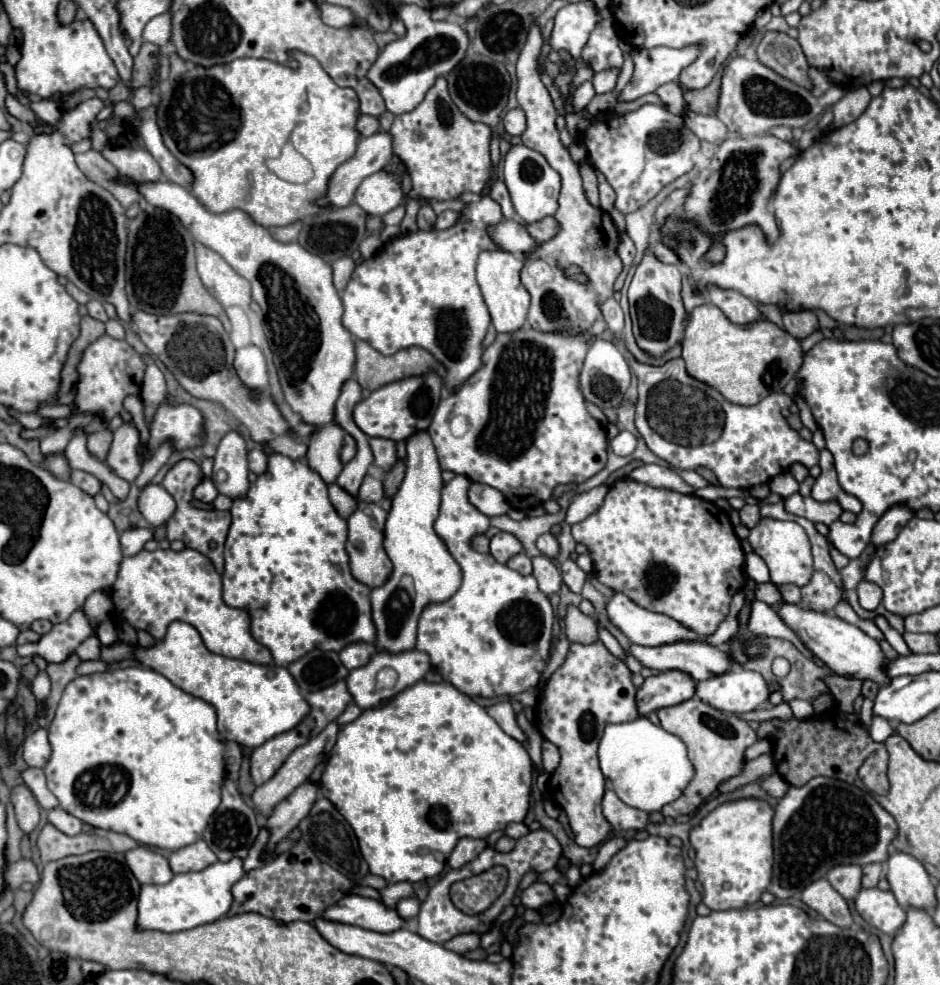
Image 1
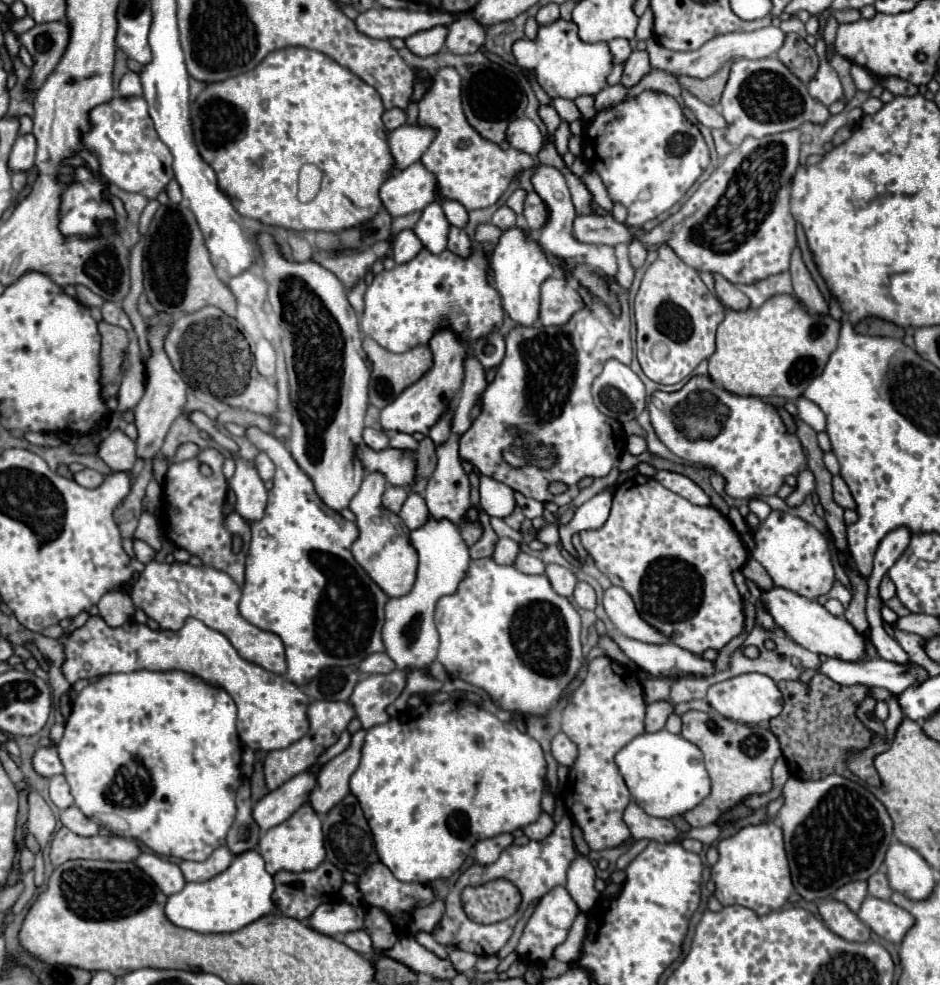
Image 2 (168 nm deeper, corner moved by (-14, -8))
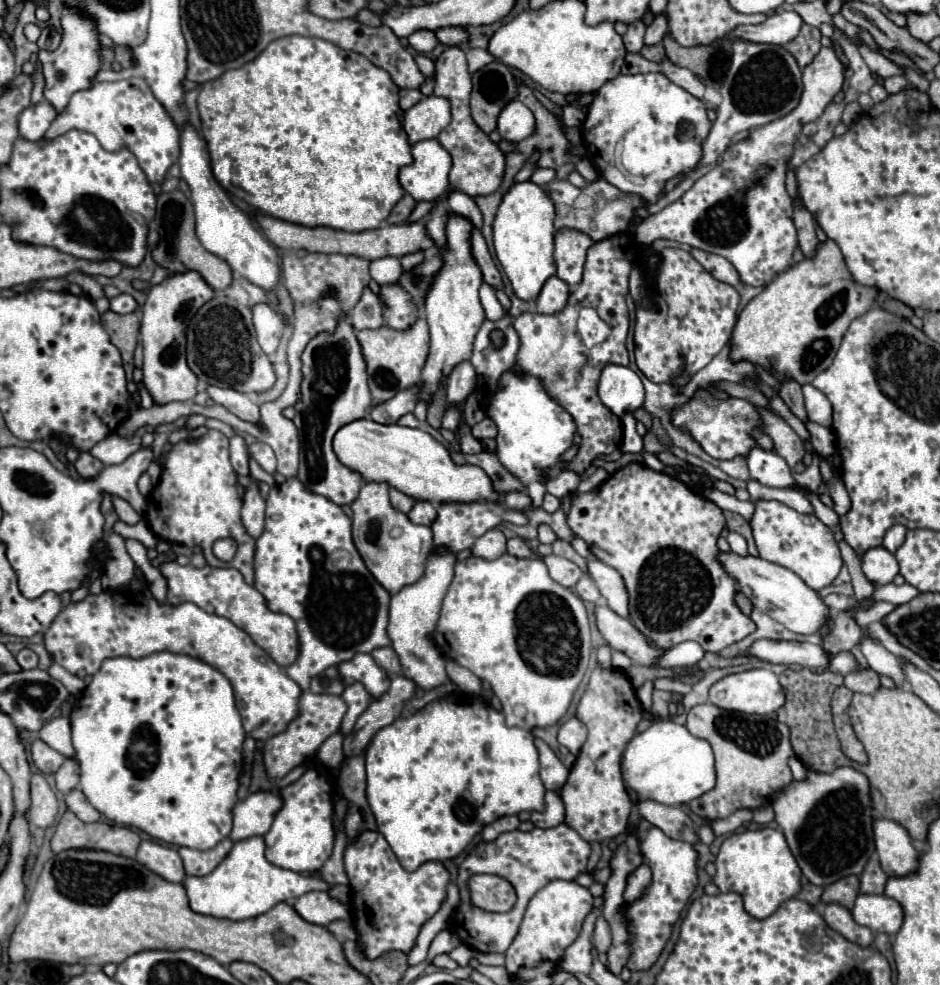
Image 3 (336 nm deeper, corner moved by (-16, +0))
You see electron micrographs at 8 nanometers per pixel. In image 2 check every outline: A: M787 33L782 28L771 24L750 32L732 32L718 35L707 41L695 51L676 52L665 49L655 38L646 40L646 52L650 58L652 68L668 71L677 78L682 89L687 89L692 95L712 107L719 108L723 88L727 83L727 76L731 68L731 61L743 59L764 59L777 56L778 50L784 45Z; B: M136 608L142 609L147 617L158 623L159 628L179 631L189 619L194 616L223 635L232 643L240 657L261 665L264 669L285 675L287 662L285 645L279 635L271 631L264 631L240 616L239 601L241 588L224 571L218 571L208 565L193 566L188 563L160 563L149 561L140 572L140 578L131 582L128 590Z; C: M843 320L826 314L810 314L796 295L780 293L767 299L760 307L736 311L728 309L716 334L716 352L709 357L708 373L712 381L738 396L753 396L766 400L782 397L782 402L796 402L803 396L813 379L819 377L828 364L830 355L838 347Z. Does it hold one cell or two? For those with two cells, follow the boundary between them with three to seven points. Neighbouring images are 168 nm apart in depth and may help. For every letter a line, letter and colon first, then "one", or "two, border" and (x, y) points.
A: two, border (730, 62), (725, 62), (711, 75), (704, 78), (685, 74), (677, 78)
B: one
C: one

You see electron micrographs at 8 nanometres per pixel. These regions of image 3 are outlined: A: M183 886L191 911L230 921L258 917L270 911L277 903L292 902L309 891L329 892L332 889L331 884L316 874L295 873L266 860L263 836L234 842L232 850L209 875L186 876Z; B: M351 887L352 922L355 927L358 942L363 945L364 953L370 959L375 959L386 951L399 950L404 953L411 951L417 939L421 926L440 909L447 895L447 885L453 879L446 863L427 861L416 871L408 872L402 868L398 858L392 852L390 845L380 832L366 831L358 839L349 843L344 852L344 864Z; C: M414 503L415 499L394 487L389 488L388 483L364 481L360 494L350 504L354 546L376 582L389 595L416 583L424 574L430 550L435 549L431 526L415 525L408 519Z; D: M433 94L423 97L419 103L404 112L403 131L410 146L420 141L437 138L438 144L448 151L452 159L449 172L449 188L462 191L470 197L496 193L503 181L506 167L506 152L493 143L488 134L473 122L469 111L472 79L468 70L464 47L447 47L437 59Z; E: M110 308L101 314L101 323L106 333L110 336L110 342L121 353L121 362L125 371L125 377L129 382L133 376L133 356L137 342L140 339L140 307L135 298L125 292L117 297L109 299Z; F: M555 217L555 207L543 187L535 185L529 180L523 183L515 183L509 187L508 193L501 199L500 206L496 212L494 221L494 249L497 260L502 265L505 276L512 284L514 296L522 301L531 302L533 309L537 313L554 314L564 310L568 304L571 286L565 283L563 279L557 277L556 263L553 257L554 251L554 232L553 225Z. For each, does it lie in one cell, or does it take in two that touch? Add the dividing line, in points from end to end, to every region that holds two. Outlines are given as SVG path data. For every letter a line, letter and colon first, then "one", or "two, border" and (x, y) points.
A: one
B: one
C: two, border (389, 488), (389, 502), (398, 510), (407, 514)
D: two, border (433, 94), (445, 98), (450, 108), (450, 120), (437, 135), (437, 138)
E: two, border (109, 310), (116, 313), (137, 312)
F: two, border (555, 274), (541, 286), (533, 303)

